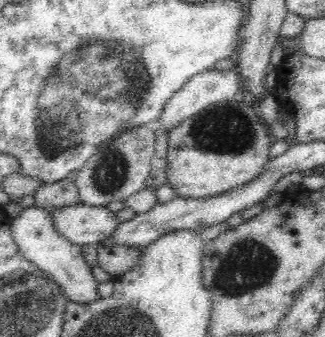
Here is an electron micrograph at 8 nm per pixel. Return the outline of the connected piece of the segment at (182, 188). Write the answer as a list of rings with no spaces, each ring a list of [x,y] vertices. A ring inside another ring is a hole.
[[[220,101],[212,103],[192,117],[180,123],[178,129],[167,133],[168,156],[166,157],[166,175],[175,195],[183,198],[206,199],[226,193],[240,185],[256,179],[269,159],[270,142],[274,140],[257,110],[250,101]]]

